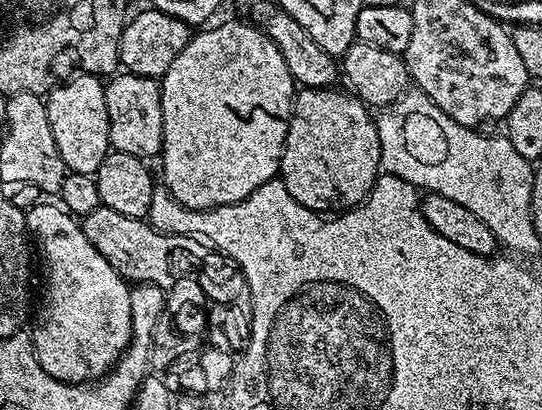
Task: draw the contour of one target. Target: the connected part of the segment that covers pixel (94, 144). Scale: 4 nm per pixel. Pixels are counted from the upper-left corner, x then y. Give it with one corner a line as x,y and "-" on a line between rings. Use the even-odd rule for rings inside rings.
76,74
58,88
51,89
45,103
61,162
65,162
68,172
94,176
111,148
104,81
97,76

